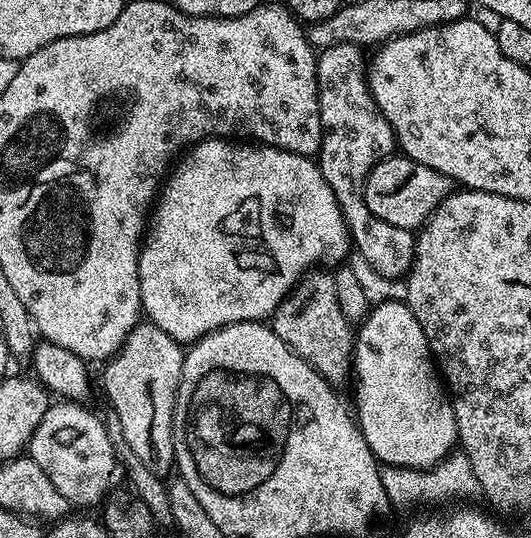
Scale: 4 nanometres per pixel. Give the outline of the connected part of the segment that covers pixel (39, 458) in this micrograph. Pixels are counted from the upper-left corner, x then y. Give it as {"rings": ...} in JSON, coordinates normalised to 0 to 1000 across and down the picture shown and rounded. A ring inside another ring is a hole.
{"rings":[[[102,745],[81,773],[73,796],[66,796],[51,831],[53,849],[62,851],[66,862],[73,862],[73,870],[81,870],[81,877],[89,877],[96,900],[104,900],[104,907],[111,907],[111,916],[128,929],[132,942],[137,944],[188,942],[232,896],[228,853],[220,849],[220,831],[205,814],[200,779],[173,770],[164,757],[166,753],[149,747]]]}

